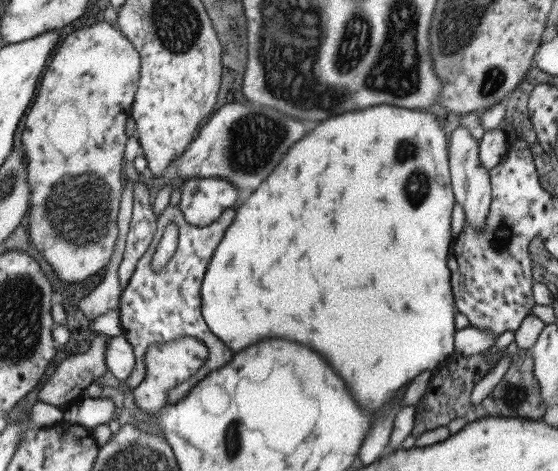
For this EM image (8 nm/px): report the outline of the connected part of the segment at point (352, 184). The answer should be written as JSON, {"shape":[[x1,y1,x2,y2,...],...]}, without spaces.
{"shape":[[375,105,363,111,351,111,321,121,309,135,297,141,285,153,275,171,263,181,263,185,259,185,255,195,251,193,251,197,246,196,213,253,200,291,202,316,209,330,227,344,233,353,261,339,279,335,291,341,299,341,311,349,319,349,319,353,323,353,327,361,331,361,331,367,347,381,347,388,351,390,354,399,364,411,383,408,396,397,401,387,408,385,417,375,429,373,447,358,454,356,458,330,455,328,456,302,448,257,452,252,452,248,449,247,451,213,456,201,451,187,449,150,443,126,433,113,401,109,393,105]]}

